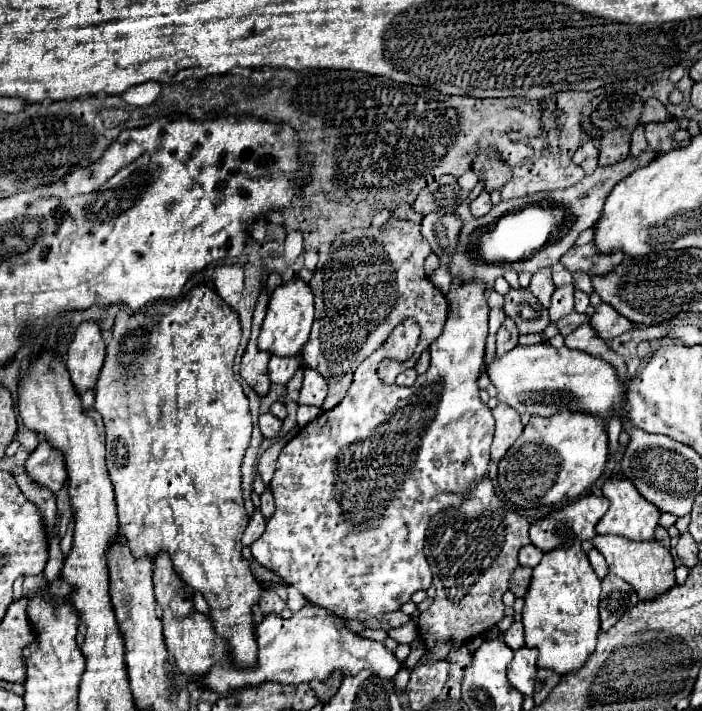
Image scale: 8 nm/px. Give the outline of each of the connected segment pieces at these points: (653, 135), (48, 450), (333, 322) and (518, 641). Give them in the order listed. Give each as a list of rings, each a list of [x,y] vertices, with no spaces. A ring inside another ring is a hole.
[[[670,120],[664,124],[646,124],[646,140],[658,154],[662,154],[676,146],[674,144],[676,130],[680,130],[678,120]]]
[[[46,440],[38,444],[38,448],[28,456],[26,460],[26,474],[46,486],[52,494],[58,494],[60,488],[66,484],[66,470],[64,470],[64,460],[60,452],[54,452]]]
[[[394,218],[382,228],[346,232],[326,252],[320,252],[320,262],[310,280],[316,298],[316,320],[310,340],[302,348],[302,360],[328,382],[328,396],[322,410],[332,410],[340,404],[350,388],[356,366],[370,352],[376,352],[388,334],[406,318],[416,320],[421,330],[416,352],[406,360],[406,370],[414,368],[424,348],[442,334],[448,302],[424,274],[424,260],[430,252],[430,244],[418,224]],[[350,324],[354,324],[352,330]]]
[[[514,622],[506,632],[504,632],[504,642],[512,648],[518,650],[524,646],[524,628],[522,622]]]

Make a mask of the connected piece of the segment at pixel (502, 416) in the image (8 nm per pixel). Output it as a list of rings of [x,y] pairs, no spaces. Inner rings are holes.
[[[498,404],[492,410],[492,414],[496,418],[496,434],[494,434],[490,454],[492,454],[494,462],[500,462],[500,458],[508,452],[508,448],[522,434],[522,422],[520,422],[520,414],[516,410],[508,408],[508,404]]]

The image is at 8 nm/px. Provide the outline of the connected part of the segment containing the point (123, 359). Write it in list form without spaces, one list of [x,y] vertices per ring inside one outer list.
[[[196,286],[192,288],[184,298],[172,302],[172,304],[152,304],[142,308],[140,312],[120,312],[116,316],[114,328],[112,328],[112,340],[108,342],[106,348],[106,360],[98,376],[96,384],[96,402],[94,410],[104,418],[106,426],[106,466],[114,484],[114,494],[116,494],[116,504],[118,504],[118,518],[120,518],[120,534],[128,542],[132,554],[136,558],[148,556],[156,560],[158,554],[166,552],[174,564],[176,574],[186,586],[192,586],[194,592],[200,592],[208,606],[210,606],[210,622],[214,624],[214,632],[218,632],[224,642],[228,644],[230,658],[234,666],[238,668],[254,668],[256,658],[258,658],[258,644],[252,628],[252,608],[260,604],[260,596],[264,592],[262,584],[252,576],[250,566],[246,558],[242,556],[242,544],[240,538],[250,522],[250,516],[244,510],[244,500],[242,500],[242,486],[240,486],[240,464],[244,458],[244,452],[250,444],[250,434],[252,434],[252,420],[248,412],[248,398],[244,396],[242,386],[234,378],[232,366],[236,358],[236,350],[240,344],[240,322],[238,314],[208,286]]]

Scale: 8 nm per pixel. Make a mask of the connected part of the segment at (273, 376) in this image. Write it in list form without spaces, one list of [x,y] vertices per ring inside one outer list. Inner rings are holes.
[[[272,356],[270,364],[268,364],[268,376],[272,380],[272,384],[286,384],[296,370],[300,368],[300,360],[298,358],[280,358],[280,356]]]

